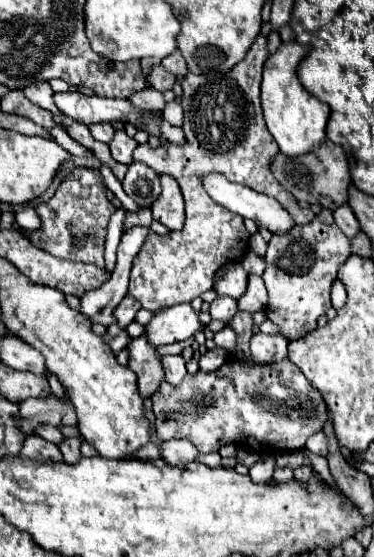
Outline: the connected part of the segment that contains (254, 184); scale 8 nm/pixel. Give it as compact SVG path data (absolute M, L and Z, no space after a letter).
M258 37L248 55L230 73L212 77L188 73L182 81L182 131L186 143L162 143L156 149L144 143L132 153L134 161L152 167L156 173L172 175L182 189L185 204L184 227L180 231L170 231L168 235L150 233L132 261L130 293L148 311L190 303L194 297L212 289L214 273L220 267L240 261L248 253L250 233L244 227L244 219L230 213L226 207L220 207L206 195L202 179L208 173L222 173L228 181L274 197L290 213L296 225L306 225L314 219L310 208L301 208L295 197L274 179L274 175L270 175L268 169L270 159L278 153L278 145L264 125L260 107L260 77L266 57L268 37Z

